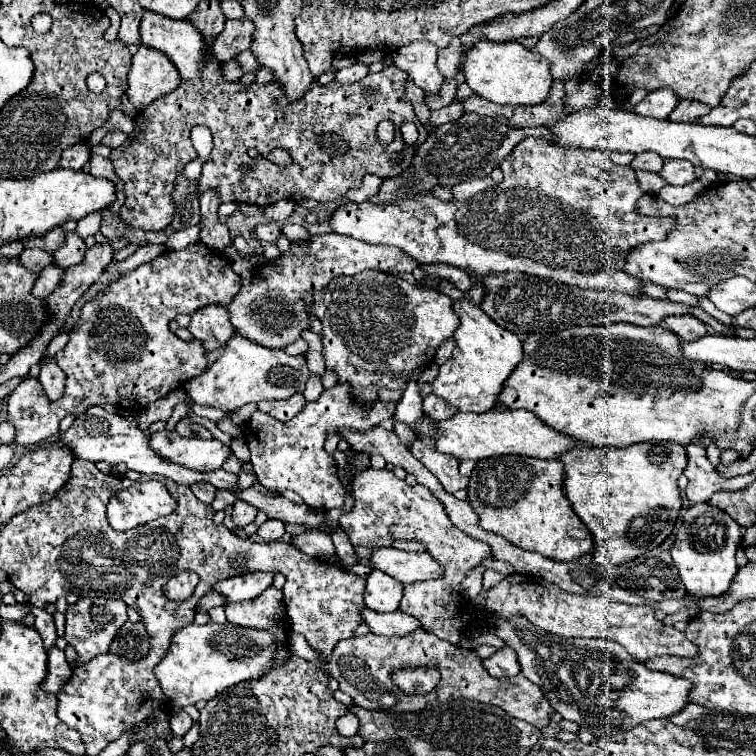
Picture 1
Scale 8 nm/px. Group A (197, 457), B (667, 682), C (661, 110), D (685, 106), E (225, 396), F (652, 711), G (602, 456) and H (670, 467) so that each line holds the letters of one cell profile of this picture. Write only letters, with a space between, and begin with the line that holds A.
A
B F
C
D
E
G H

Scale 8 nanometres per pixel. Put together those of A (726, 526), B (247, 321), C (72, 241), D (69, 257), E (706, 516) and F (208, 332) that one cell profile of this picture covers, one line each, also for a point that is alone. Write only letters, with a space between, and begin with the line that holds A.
A E
B
C D
F

